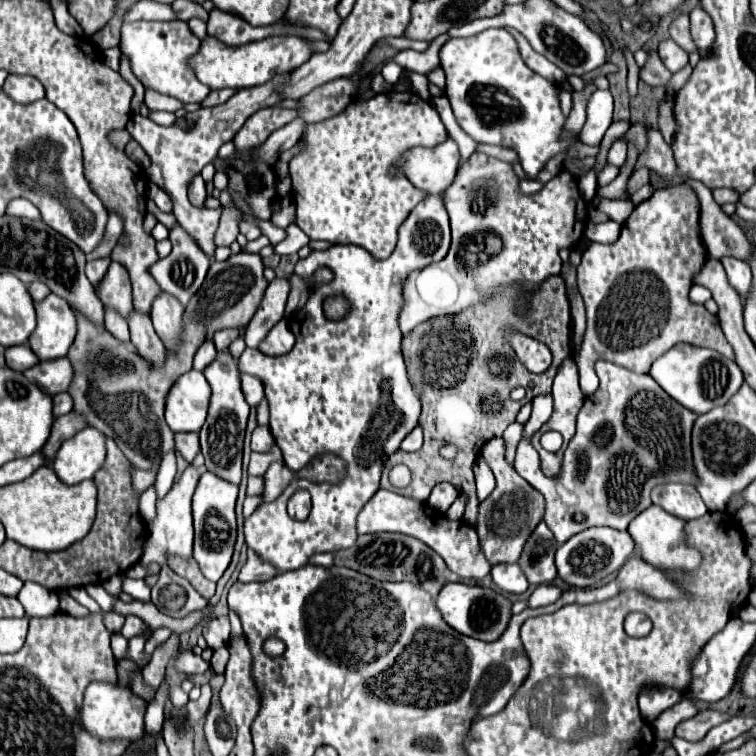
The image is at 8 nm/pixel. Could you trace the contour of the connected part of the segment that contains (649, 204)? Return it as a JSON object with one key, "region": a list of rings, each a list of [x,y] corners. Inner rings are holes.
{"region":[[[689,184],[671,186],[657,190],[649,200],[635,206],[627,222],[623,224],[621,236],[615,244],[591,244],[583,252],[583,260],[577,266],[577,284],[587,308],[587,330],[575,364],[579,370],[579,384],[585,396],[597,390],[597,376],[593,364],[597,360],[607,360],[617,366],[623,366],[631,372],[645,374],[659,354],[667,352],[675,344],[687,342],[693,346],[713,348],[727,358],[735,358],[733,348],[725,340],[719,320],[715,314],[709,314],[705,306],[693,304],[689,300],[689,290],[693,278],[707,262],[707,248],[701,238],[699,226],[699,198]]]}

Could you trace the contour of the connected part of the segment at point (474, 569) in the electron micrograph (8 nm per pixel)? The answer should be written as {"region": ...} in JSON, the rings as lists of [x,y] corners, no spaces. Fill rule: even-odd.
{"region":[[[377,490],[357,516],[357,534],[377,534],[377,532],[399,532],[421,540],[423,544],[433,548],[445,560],[447,568],[463,580],[481,580],[491,570],[491,564],[483,556],[477,532],[471,524],[467,524],[465,520],[449,522],[443,514],[431,512],[427,506],[423,506],[421,510],[419,500],[407,500],[405,496],[399,496],[389,490]]]}

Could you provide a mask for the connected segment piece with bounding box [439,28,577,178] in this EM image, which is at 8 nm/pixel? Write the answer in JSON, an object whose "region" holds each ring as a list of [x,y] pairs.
{"region":[[[489,28],[469,38],[451,38],[439,50],[439,62],[445,72],[445,96],[453,106],[457,124],[481,144],[497,144],[519,152],[523,170],[535,178],[545,162],[557,152],[567,150],[575,140],[559,140],[563,132],[563,112],[559,108],[559,86],[535,74],[521,58],[515,38],[503,28]]]}

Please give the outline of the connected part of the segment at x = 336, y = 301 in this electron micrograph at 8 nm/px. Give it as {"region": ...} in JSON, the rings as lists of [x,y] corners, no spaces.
{"region":[[[329,296],[323,302],[323,310],[327,320],[341,320],[349,312],[349,302],[343,296]]]}

